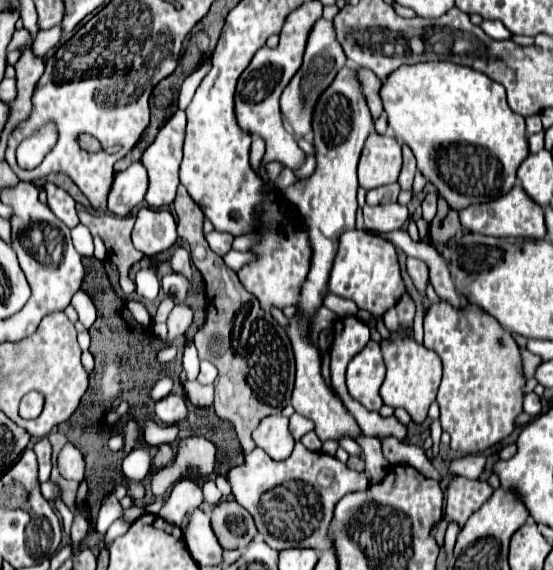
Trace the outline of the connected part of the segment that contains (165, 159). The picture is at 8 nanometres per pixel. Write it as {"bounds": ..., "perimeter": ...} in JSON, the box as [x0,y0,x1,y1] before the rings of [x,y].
{"bounds":[142,111,186,209],"perimeter":[[[178,111],[178,113],[174,113],[166,121],[166,125],[160,129],[158,137],[154,139],[154,143],[142,155],[142,161],[144,161],[144,165],[148,169],[148,177],[150,177],[150,187],[148,187],[148,193],[146,193],[146,203],[150,207],[154,207],[154,209],[168,207],[176,199],[176,191],[178,191],[178,185],[180,185],[178,171],[180,171],[180,163],[182,163],[184,133],[186,133],[186,113]]]}

